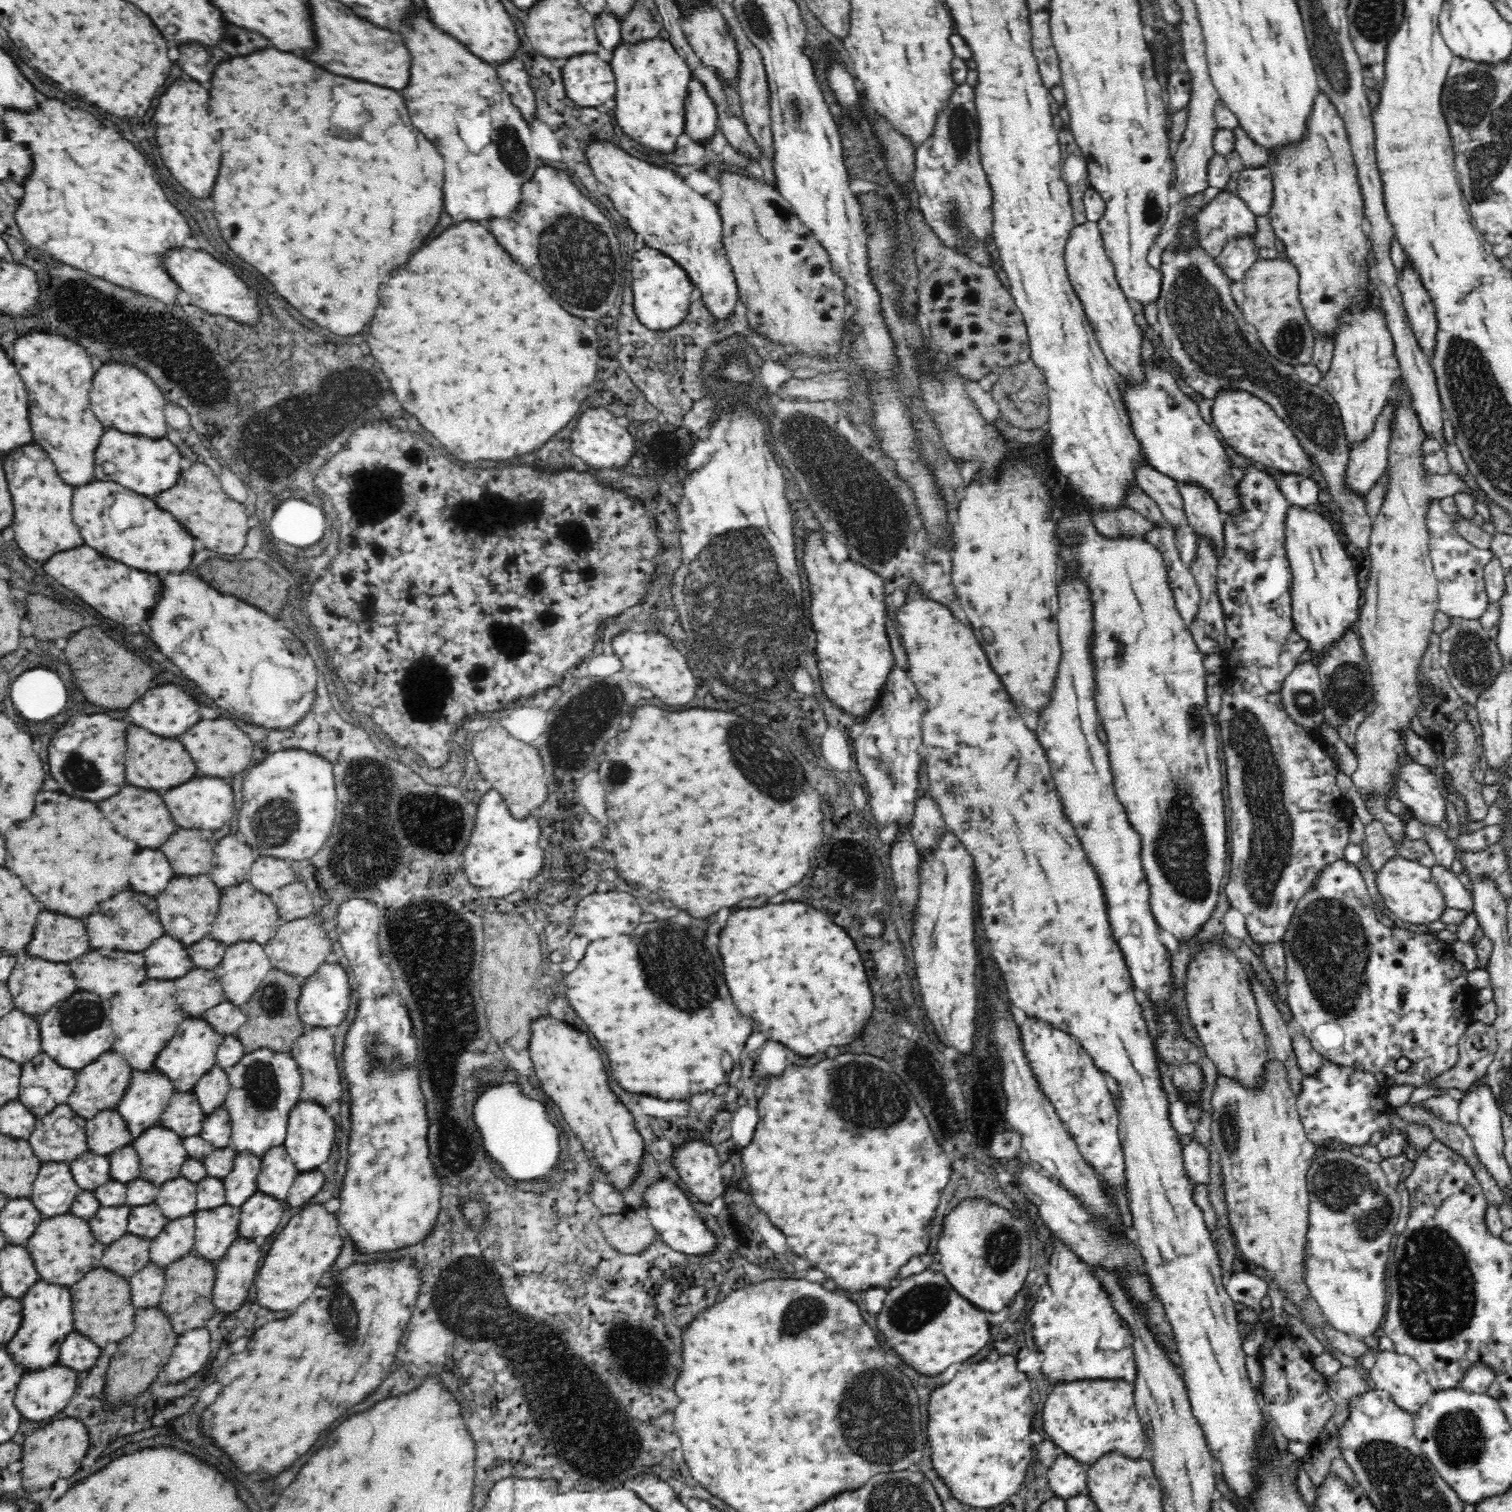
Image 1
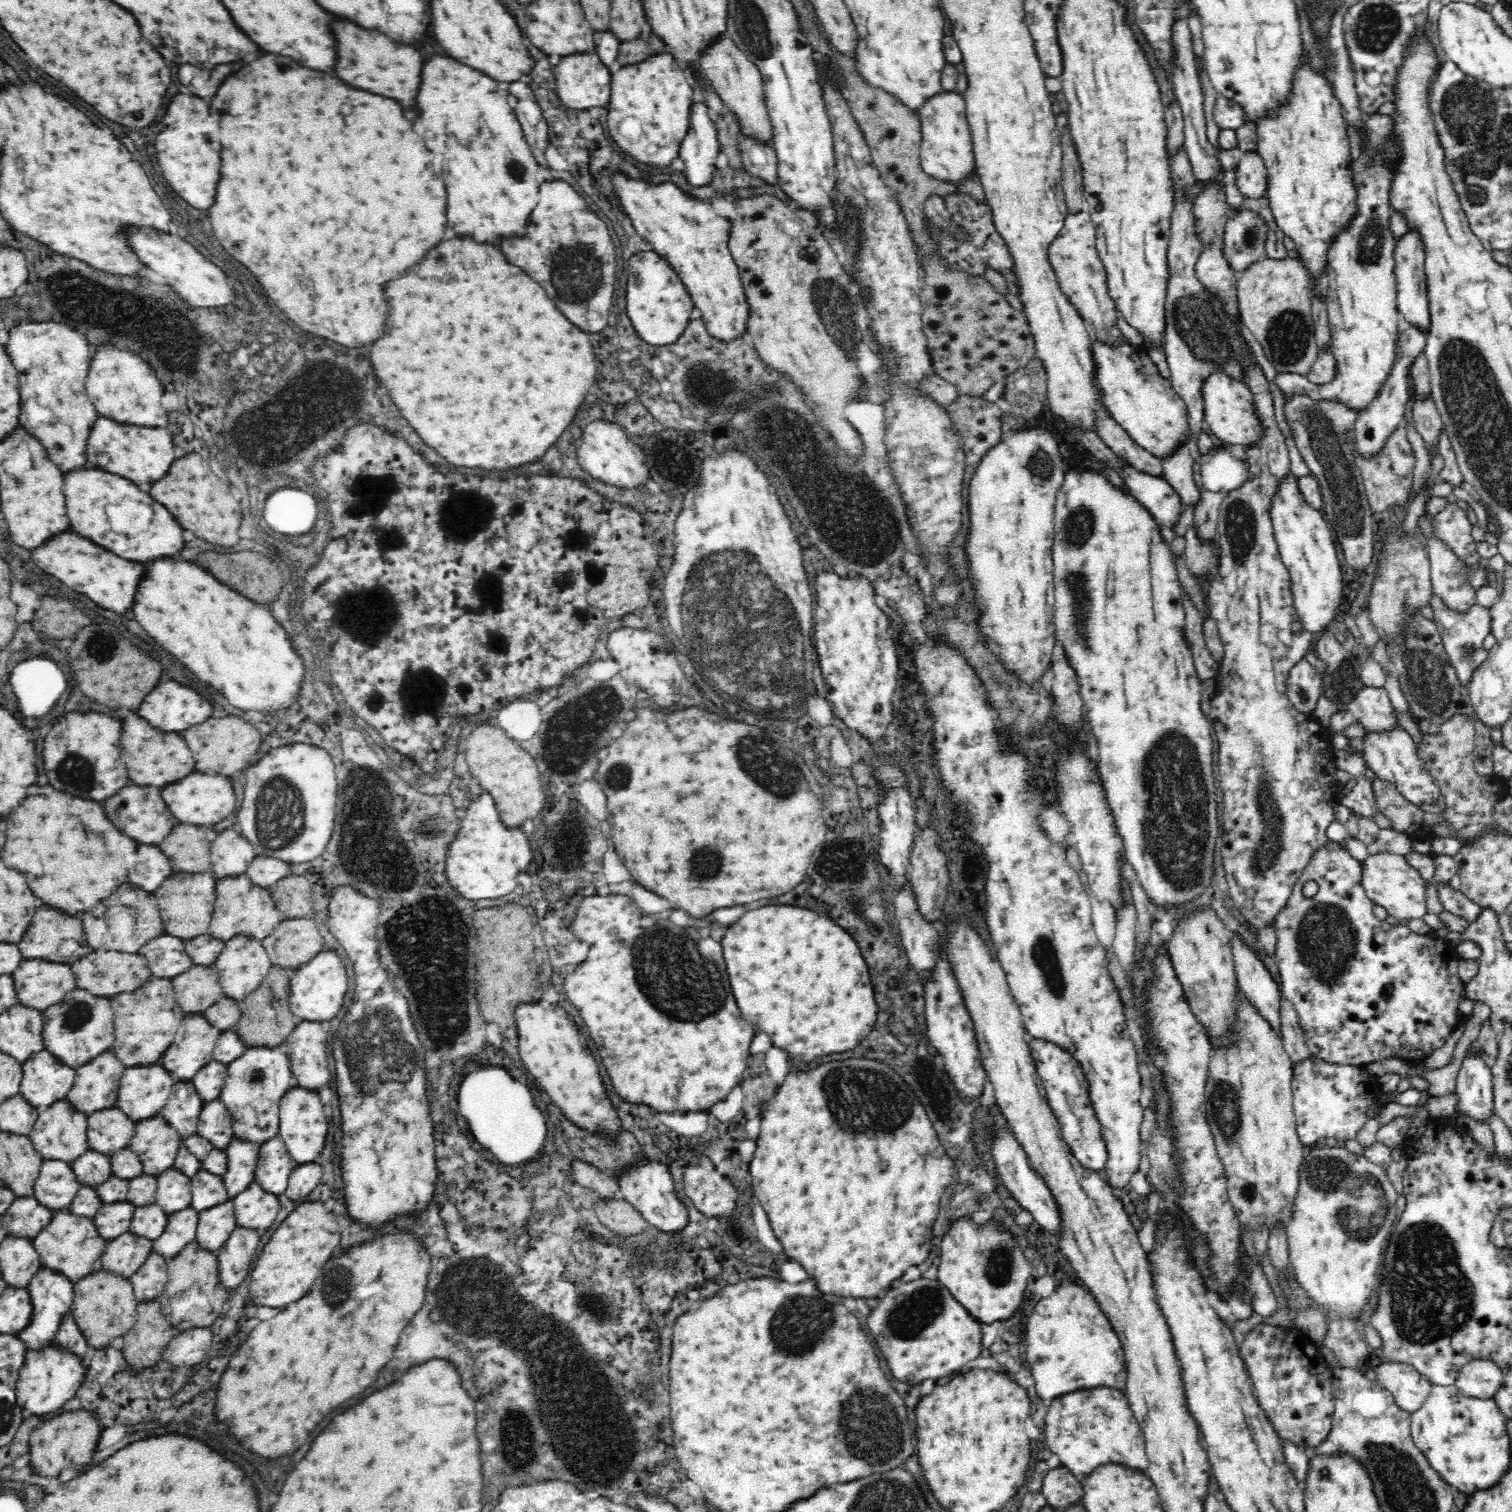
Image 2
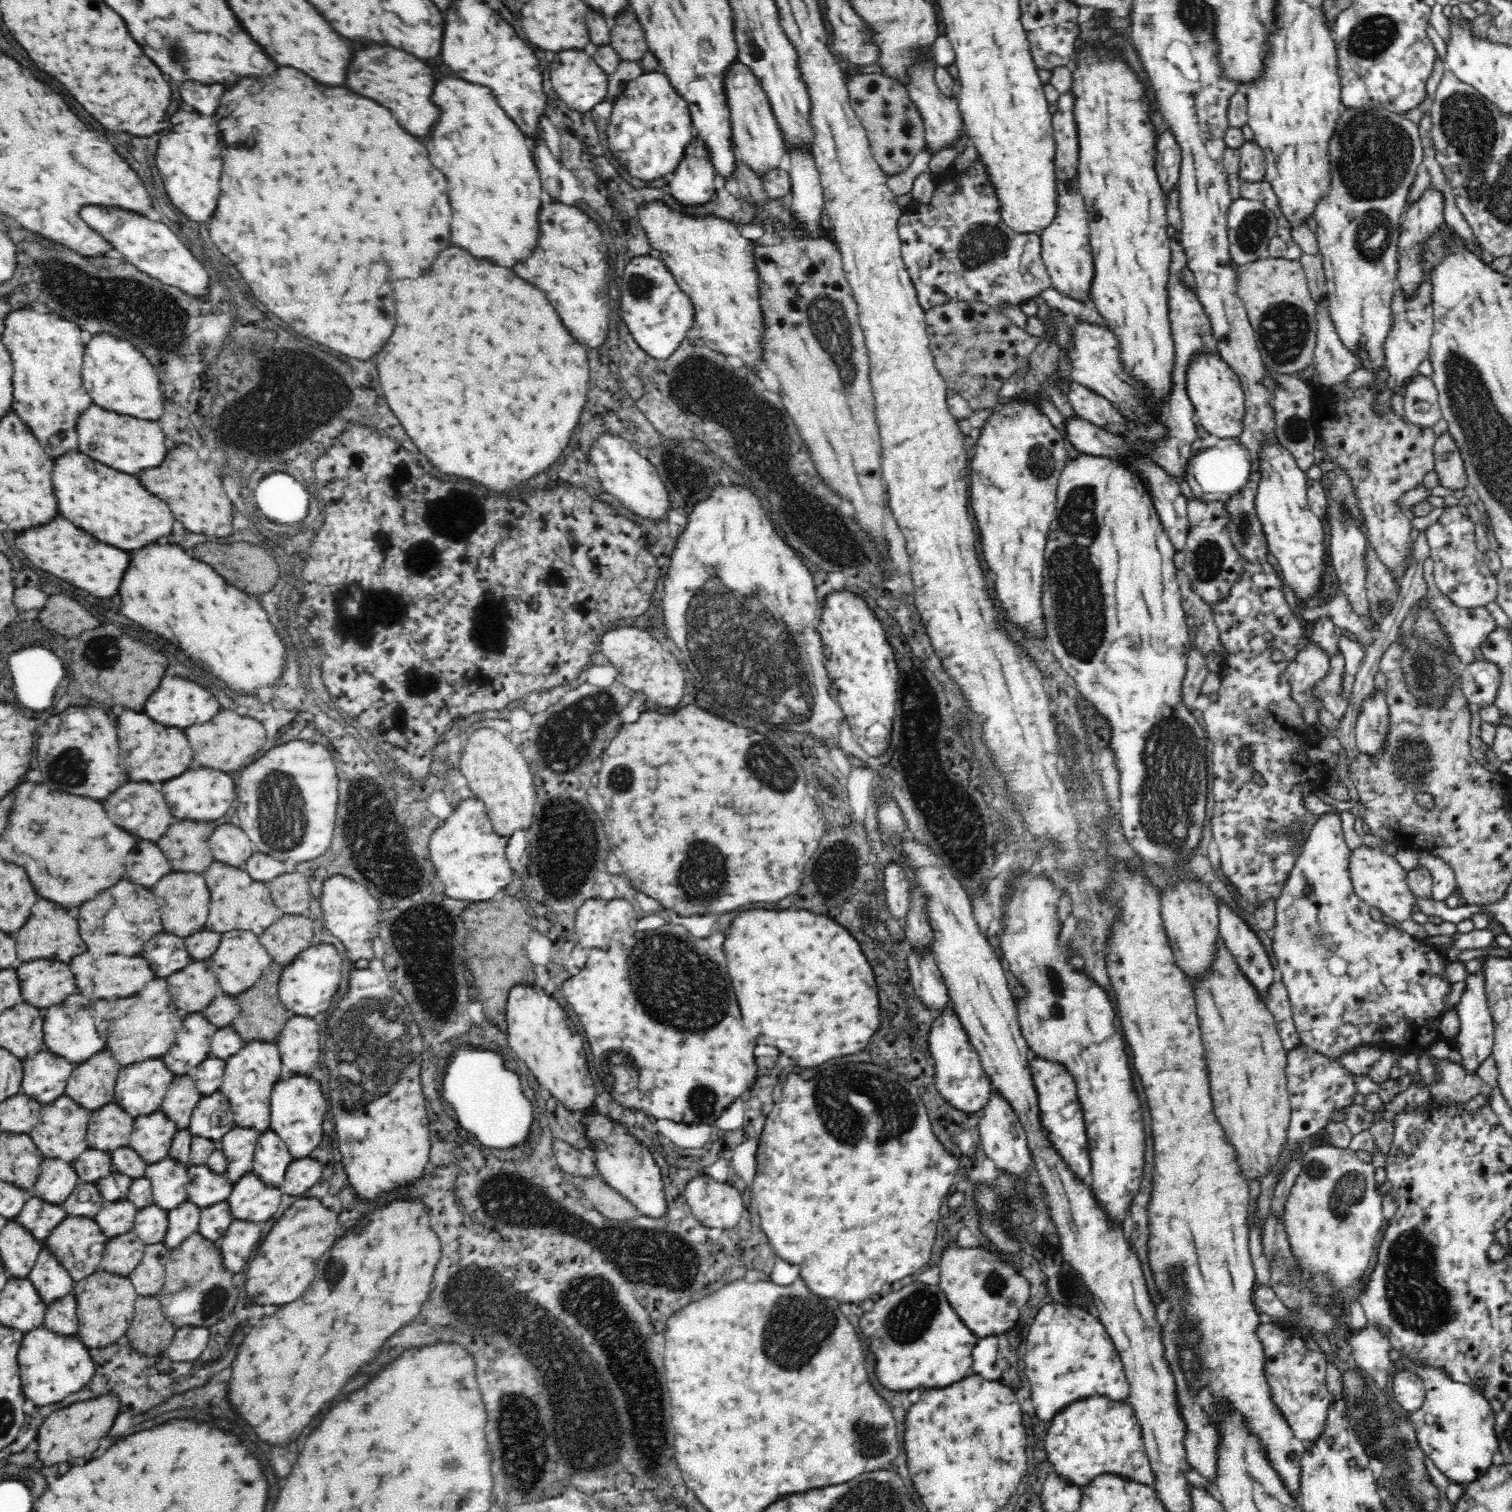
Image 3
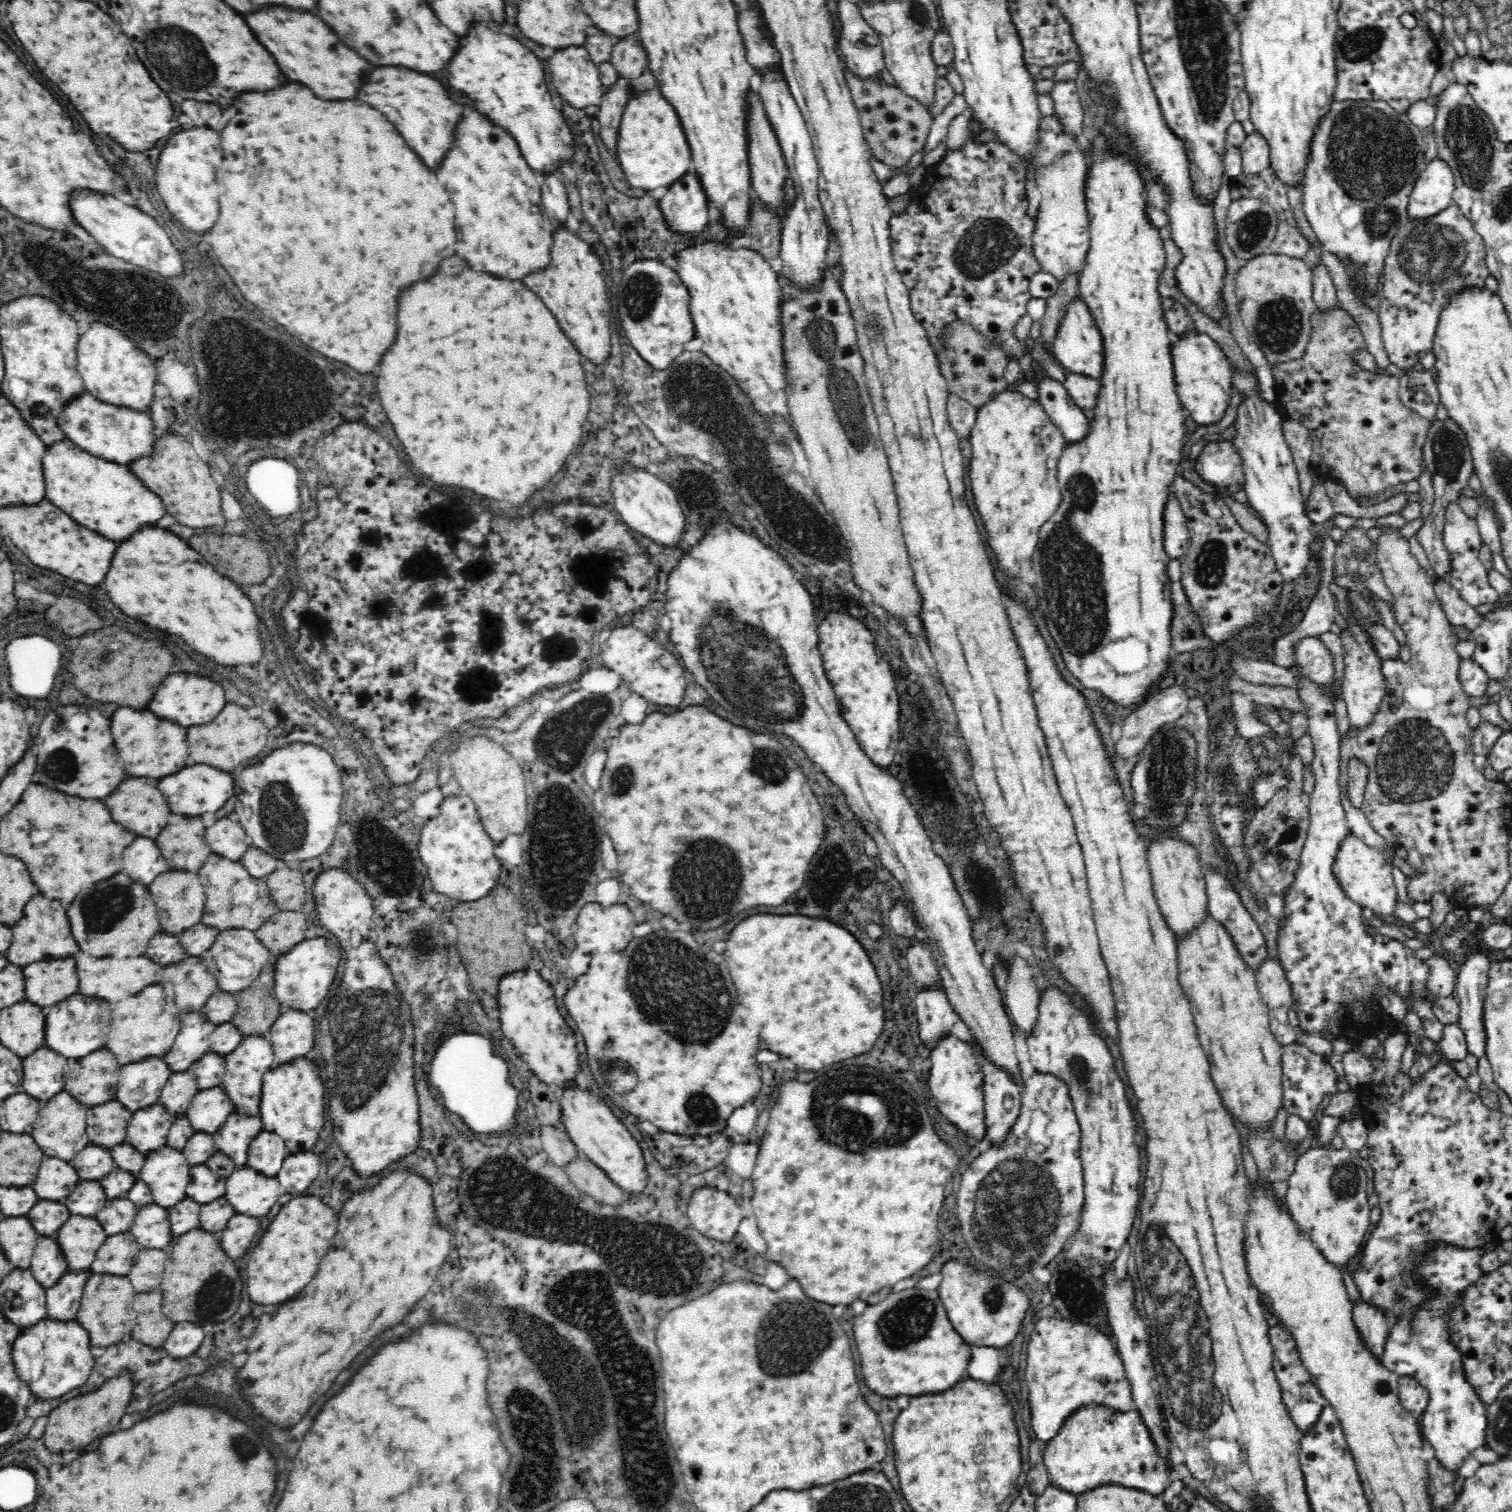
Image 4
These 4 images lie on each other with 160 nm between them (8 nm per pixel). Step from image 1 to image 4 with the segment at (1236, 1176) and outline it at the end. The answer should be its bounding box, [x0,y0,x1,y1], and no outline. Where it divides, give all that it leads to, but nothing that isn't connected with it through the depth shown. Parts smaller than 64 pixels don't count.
[1178,919,1284,1132]

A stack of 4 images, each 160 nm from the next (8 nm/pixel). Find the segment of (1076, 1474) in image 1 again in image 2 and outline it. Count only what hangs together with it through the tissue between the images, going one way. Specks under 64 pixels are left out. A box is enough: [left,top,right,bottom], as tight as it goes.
[1041,1464,1083,1511]

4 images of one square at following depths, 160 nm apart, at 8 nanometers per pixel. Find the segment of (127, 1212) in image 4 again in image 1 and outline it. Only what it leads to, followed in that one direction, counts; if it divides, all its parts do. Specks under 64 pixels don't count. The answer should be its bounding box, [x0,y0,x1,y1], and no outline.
[88,1206,128,1246]

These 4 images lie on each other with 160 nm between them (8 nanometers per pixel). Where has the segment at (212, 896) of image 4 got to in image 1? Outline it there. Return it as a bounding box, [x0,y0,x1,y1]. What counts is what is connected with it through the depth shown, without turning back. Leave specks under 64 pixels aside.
[210,880,282,946]

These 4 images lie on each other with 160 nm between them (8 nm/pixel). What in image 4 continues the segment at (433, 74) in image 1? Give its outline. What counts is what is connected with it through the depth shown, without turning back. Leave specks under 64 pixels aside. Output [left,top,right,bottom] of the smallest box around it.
[436,90,554,278]

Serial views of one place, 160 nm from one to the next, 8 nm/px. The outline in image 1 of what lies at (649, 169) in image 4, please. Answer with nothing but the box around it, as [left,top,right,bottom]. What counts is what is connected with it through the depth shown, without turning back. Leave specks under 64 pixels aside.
[612,35,691,154]

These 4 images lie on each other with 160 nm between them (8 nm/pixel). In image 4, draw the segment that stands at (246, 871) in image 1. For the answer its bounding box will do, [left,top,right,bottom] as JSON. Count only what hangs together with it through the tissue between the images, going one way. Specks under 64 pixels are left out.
[206,820,252,862]

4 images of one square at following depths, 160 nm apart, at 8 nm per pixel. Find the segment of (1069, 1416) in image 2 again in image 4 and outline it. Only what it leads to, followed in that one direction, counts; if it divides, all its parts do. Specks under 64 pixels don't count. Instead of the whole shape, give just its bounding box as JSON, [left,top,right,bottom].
[1044,1406,1174,1496]

